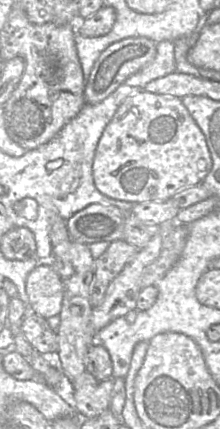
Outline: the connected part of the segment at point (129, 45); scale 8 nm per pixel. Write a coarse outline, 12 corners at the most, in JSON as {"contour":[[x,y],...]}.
{"contour":[[144,37],[111,44],[84,87],[95,105],[156,55]]}

